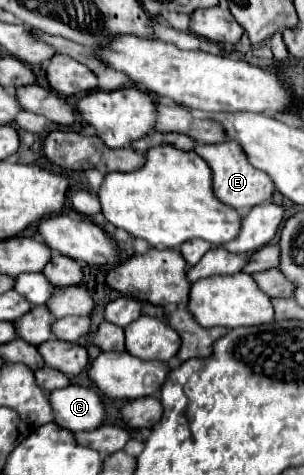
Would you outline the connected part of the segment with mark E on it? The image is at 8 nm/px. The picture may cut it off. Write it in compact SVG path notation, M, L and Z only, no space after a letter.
M223 141L223 143L217 143L217 145L197 143L193 147L193 151L199 157L203 157L205 163L211 167L211 171L213 171L213 193L225 205L229 205L237 211L249 211L251 207L265 203L273 195L273 181L269 179L269 175L257 171L245 159L245 153L241 151L241 147L235 141Z

